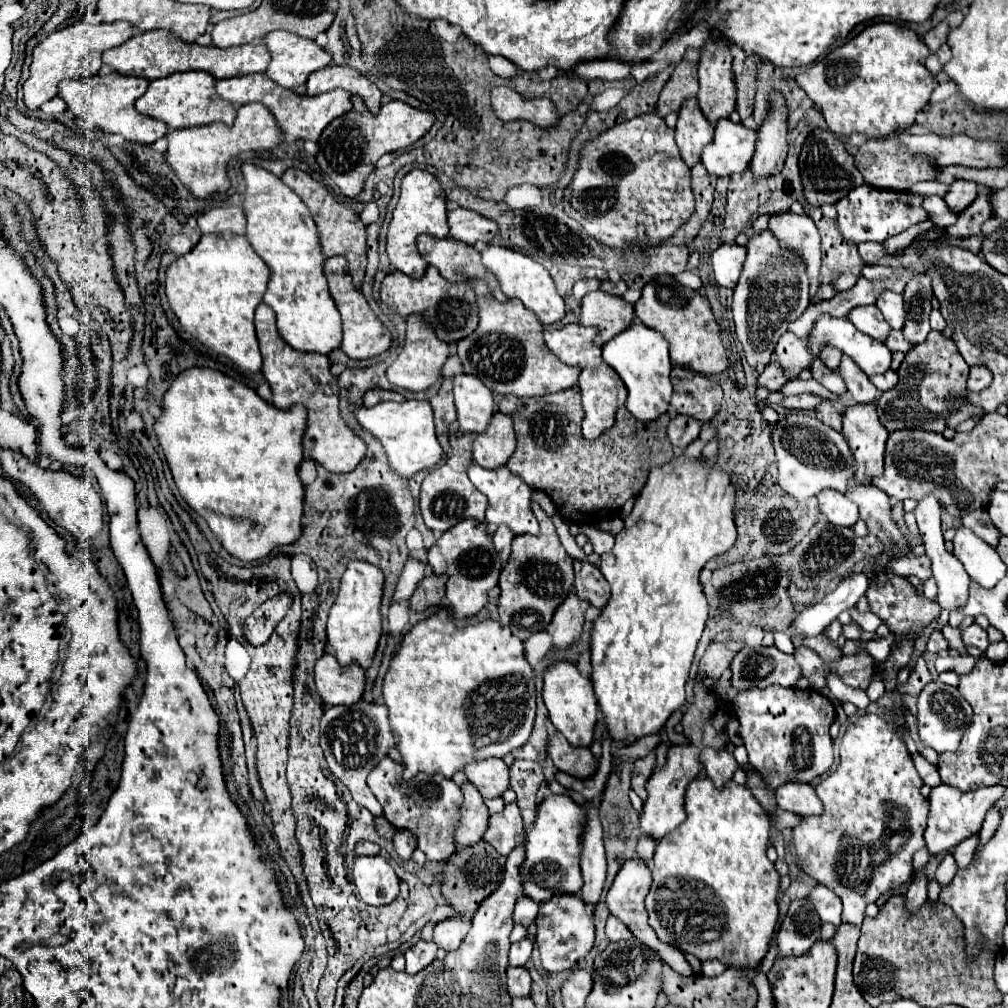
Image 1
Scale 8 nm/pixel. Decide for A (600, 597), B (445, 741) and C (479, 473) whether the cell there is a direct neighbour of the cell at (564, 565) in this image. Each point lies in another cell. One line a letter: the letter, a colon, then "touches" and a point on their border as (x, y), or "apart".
A: touches (574, 574)
B: touches (503, 625)
C: touches (535, 517)

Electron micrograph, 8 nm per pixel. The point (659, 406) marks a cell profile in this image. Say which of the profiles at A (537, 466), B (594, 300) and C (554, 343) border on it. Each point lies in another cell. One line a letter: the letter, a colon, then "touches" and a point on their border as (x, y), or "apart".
A: touches (642, 419)
B: touches (619, 332)
C: touches (615, 373)

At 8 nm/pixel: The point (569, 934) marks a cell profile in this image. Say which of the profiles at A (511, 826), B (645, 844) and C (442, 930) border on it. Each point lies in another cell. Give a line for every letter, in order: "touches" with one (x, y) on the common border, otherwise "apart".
A: apart
B: apart
C: apart

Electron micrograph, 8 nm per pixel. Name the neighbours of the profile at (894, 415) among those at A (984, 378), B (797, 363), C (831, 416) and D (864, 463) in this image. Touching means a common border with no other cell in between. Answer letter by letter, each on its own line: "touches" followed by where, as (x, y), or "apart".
A: touches (967, 378)
B: apart
C: apart
D: touches (880, 419)

